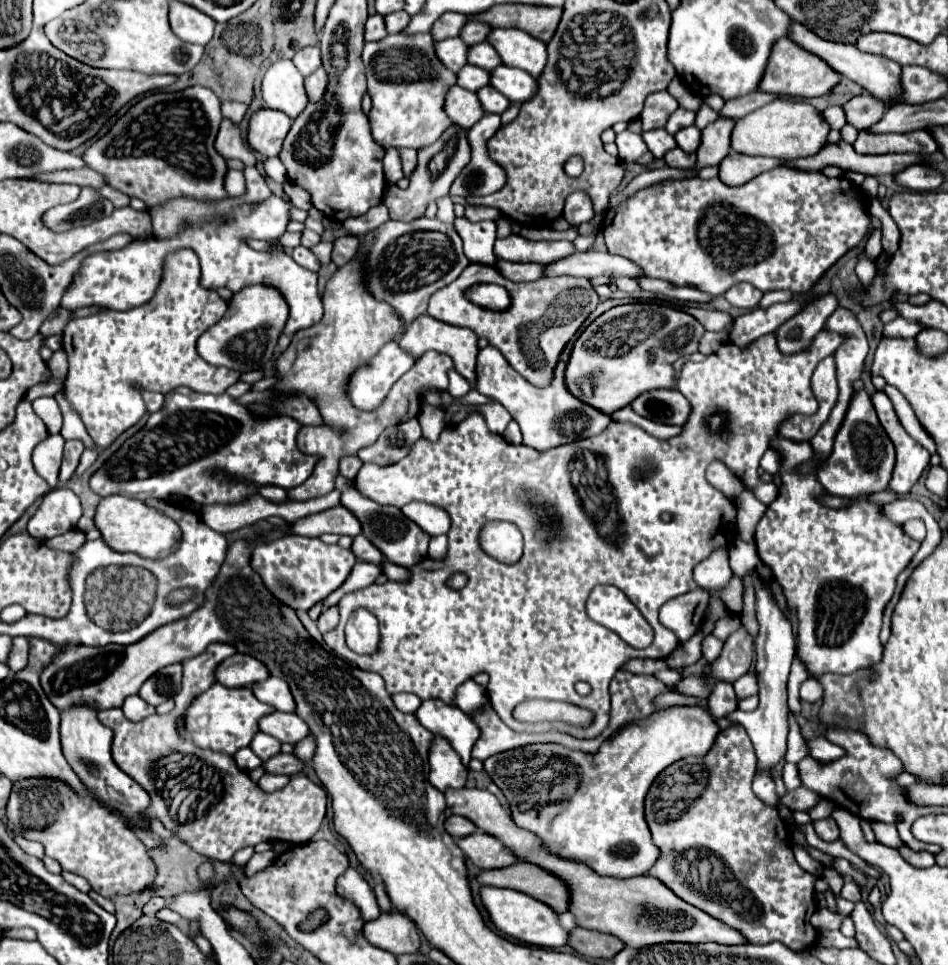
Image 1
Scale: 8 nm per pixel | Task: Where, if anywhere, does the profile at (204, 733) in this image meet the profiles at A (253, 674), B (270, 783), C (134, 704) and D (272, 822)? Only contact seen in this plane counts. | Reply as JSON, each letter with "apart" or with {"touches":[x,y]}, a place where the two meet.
{"A":{"touches":[232,687]},"B":"apart","C":"apart","D":{"touches":[207,749]}}

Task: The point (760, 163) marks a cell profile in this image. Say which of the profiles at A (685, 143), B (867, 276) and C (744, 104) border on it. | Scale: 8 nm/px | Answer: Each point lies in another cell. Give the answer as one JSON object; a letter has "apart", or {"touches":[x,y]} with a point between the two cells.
{"A":"apart","B":"apart","C":"apart"}

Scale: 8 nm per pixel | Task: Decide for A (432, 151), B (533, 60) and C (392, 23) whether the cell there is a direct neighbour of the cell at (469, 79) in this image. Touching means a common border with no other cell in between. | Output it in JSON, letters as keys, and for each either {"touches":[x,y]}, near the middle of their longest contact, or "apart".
{"A":"apart","B":"apart","C":"apart"}

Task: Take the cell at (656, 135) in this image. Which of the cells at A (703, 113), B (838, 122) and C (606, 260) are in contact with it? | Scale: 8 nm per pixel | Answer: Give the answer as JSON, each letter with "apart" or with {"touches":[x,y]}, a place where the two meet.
{"A":"apart","B":"apart","C":"apart"}

